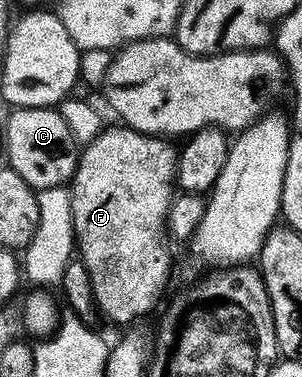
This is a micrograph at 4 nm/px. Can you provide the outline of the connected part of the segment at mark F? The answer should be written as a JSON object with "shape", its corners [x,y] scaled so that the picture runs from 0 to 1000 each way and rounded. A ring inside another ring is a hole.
{"shape":[[[384,334],[387,340],[338,337],[334,350],[311,371],[265,395],[255,416],[255,446],[242,456],[242,472],[225,491],[228,533],[235,536],[235,578],[242,581],[242,621],[248,629],[248,658],[262,671],[262,684],[281,698],[281,714],[301,748],[308,772],[308,801],[325,830],[334,828],[361,849],[377,849],[387,859],[427,859],[437,849],[464,844],[477,828],[493,828],[507,817],[507,804],[533,785],[533,772],[546,764],[546,751],[560,743],[560,708],[573,690],[560,682],[563,639],[553,634],[553,586],[560,578],[560,549],[573,541],[579,517],[579,480],[586,472],[586,406],[583,390],[570,393],[563,374],[543,361],[490,361],[470,350],[450,350],[440,340]]]}

